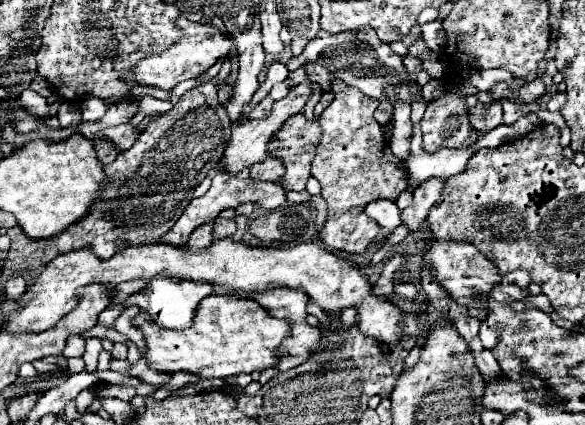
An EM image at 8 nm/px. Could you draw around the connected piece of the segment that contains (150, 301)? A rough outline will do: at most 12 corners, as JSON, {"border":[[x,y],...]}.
{"border":[[158,273],[124,309],[150,313],[160,327],[192,325],[208,283]]}

